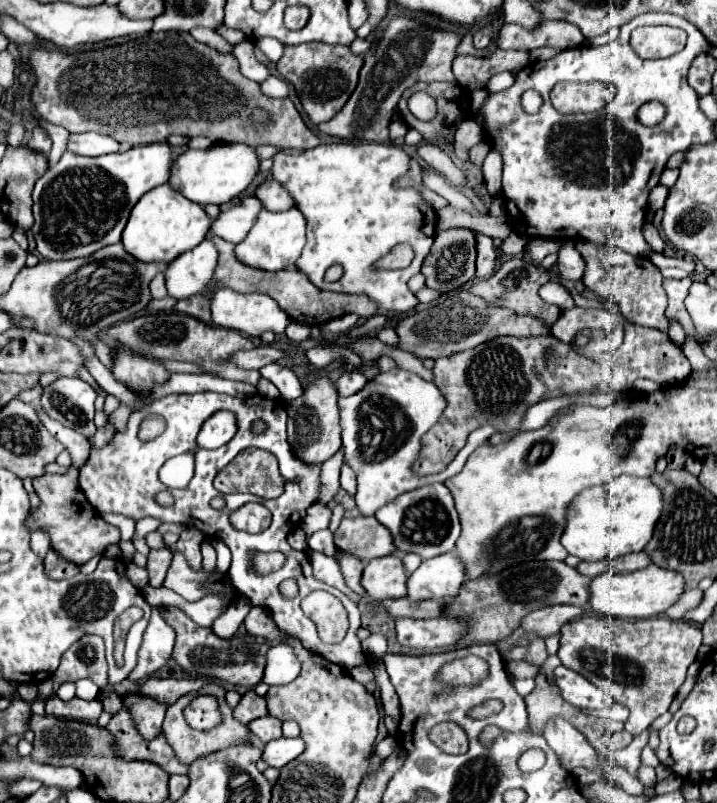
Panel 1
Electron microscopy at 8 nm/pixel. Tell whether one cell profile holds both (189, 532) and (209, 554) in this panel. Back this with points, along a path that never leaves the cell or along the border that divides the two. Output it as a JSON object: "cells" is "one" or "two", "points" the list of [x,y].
{"cells":"two","points":[[203,568],[201,544],[206,537]]}

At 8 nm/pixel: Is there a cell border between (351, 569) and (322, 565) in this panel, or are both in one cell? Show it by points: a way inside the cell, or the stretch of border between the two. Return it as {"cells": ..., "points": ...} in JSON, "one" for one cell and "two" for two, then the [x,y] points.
{"cells":"two","points":[[338,561],[346,585],[360,595],[362,599]]}

